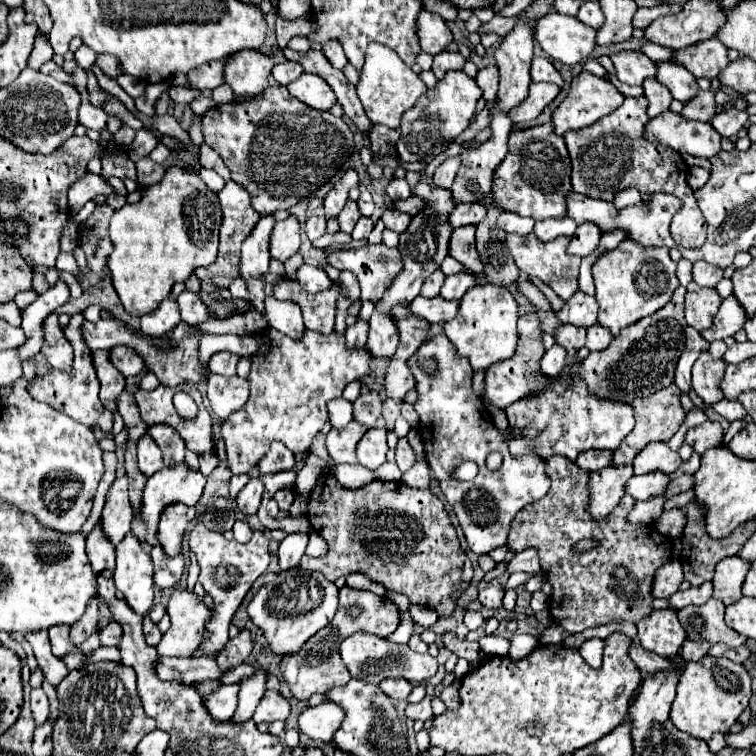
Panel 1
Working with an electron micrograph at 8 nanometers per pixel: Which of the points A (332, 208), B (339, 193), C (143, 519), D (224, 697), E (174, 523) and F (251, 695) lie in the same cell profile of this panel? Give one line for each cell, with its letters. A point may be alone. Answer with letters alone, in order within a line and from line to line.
A B
C
D
E
F

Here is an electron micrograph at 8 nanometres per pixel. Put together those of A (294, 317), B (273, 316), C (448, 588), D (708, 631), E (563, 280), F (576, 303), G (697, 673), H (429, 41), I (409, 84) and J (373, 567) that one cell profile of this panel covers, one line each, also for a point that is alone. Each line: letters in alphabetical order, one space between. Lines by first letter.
A B
C J
D
E
F
G
H
I

